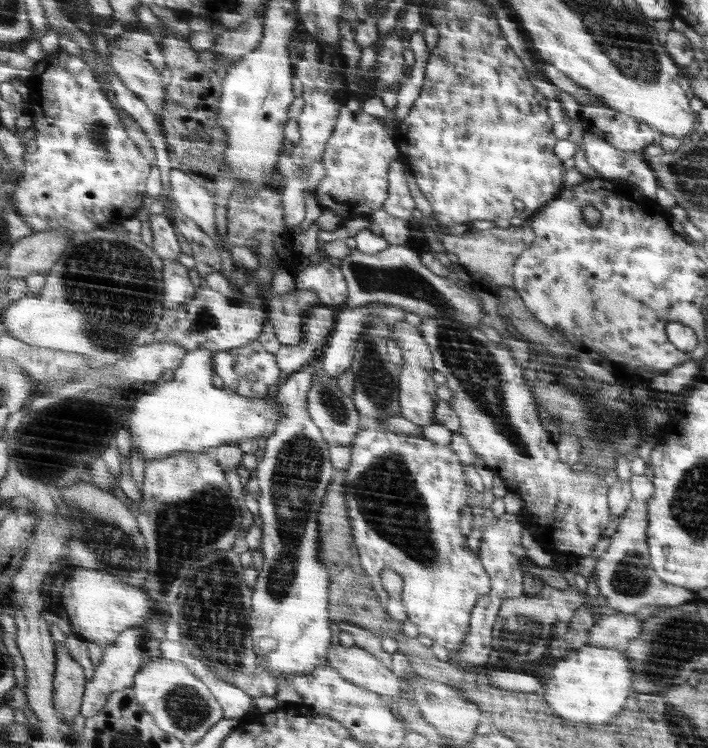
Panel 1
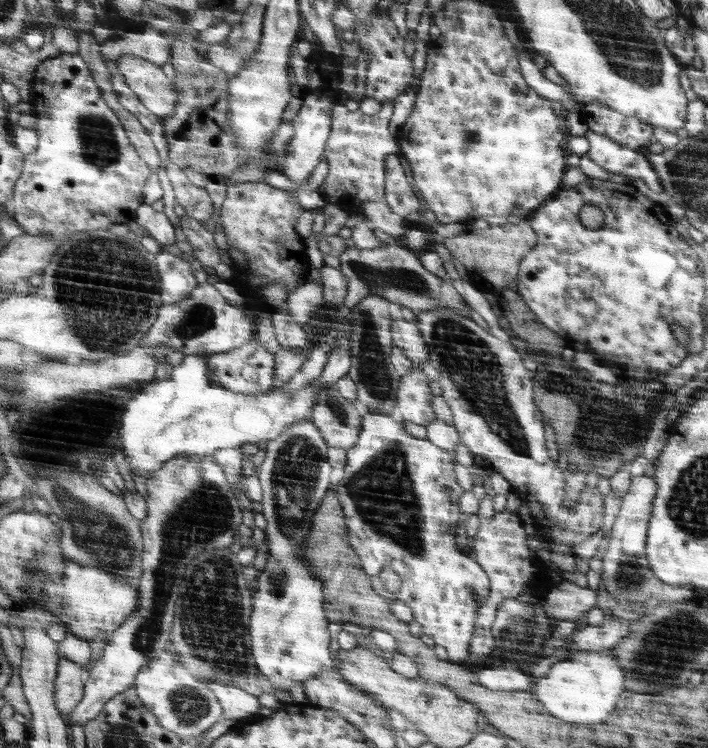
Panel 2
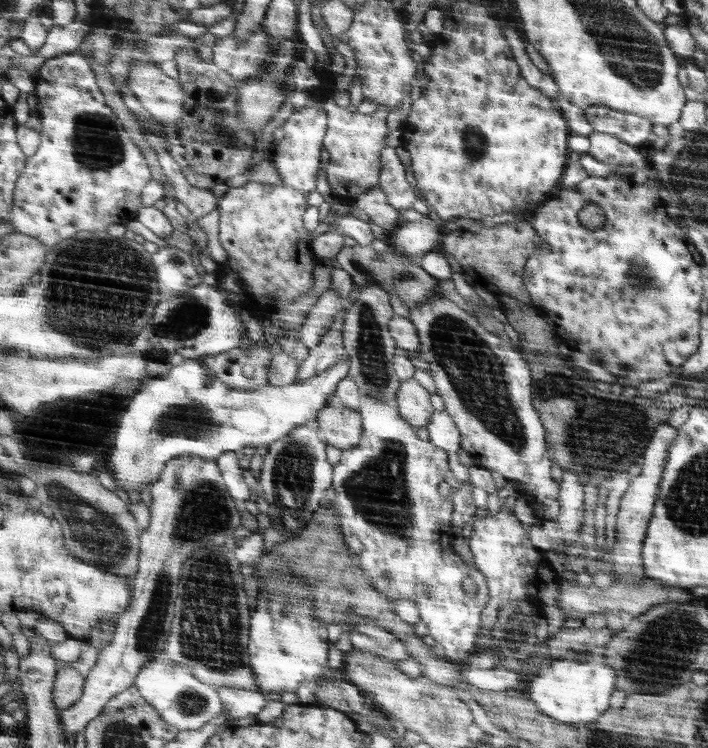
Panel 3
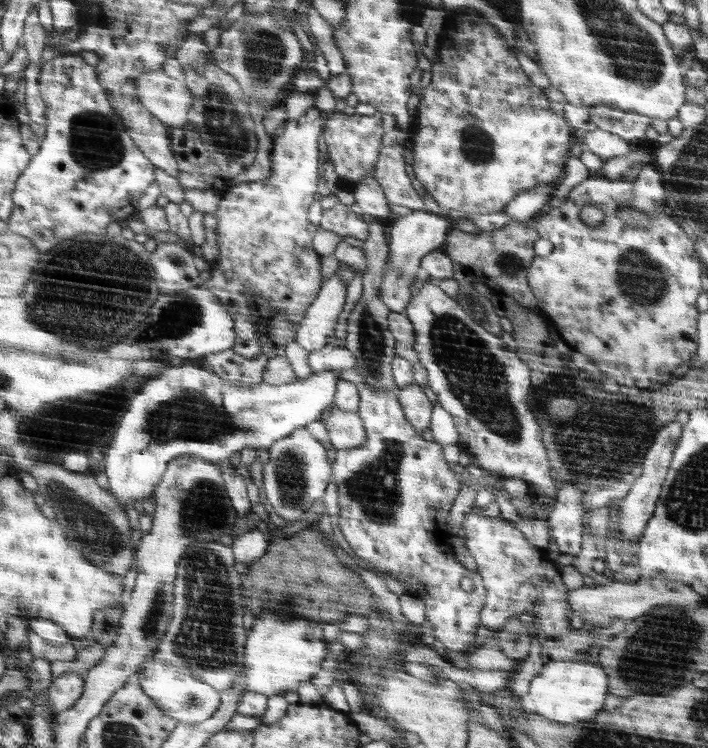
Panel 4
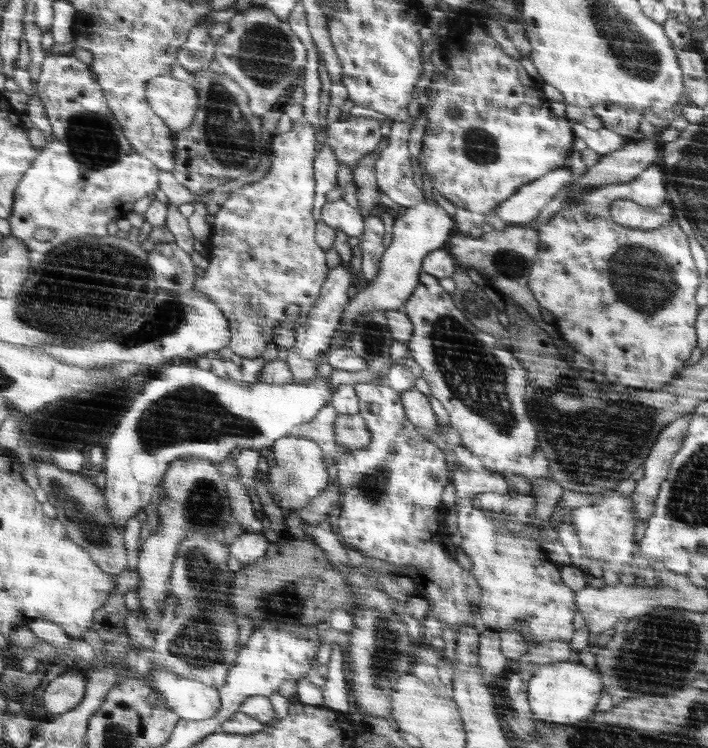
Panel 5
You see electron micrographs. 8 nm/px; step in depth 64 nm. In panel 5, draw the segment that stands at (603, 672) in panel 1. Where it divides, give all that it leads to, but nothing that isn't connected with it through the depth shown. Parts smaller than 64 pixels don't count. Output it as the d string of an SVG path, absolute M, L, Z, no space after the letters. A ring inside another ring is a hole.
M570 660L539 665L533 676L528 678L527 697L534 718L544 722L544 726L558 729L592 716L604 685L604 682L600 682L598 668L595 669L596 672L594 669L588 670L582 663Z

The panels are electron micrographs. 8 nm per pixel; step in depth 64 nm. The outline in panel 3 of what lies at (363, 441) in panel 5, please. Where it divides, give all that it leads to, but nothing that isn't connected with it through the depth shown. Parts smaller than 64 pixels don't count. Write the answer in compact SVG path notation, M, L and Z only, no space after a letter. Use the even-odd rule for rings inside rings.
M336 394L320 412L315 424L320 426L326 442L342 451L358 445L360 438L363 438L360 414L343 406Z

